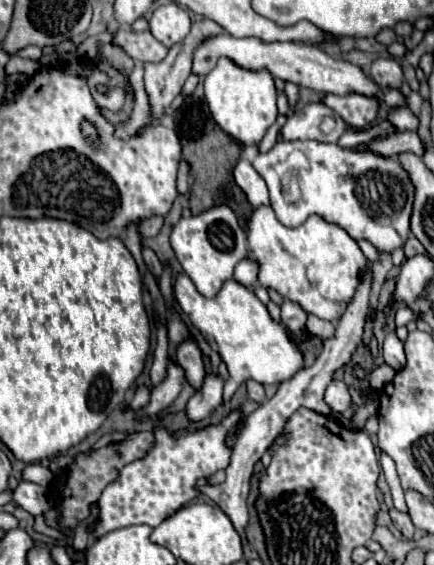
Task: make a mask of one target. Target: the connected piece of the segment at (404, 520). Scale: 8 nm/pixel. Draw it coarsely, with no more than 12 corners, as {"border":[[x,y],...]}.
{"border":[[391,509],[389,515],[403,539],[411,541],[415,527],[409,515]]}

